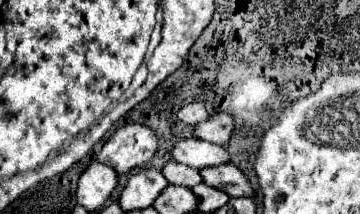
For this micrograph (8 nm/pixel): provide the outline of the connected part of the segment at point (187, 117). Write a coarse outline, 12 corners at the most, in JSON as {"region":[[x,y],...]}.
{"region":[[202,102],[178,110],[188,126],[208,120],[210,112]]}

